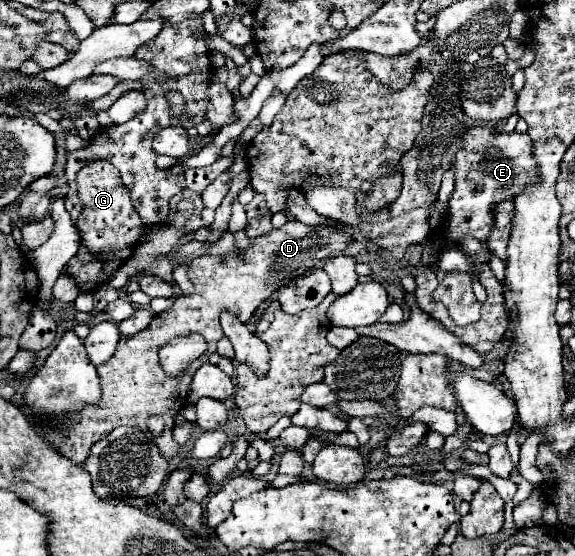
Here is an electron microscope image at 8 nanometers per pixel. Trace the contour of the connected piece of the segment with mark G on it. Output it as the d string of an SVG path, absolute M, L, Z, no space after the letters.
M94 160L86 164L78 176L78 198L82 202L82 212L76 222L80 232L80 250L78 254L66 264L64 274L74 276L82 290L96 290L104 280L108 280L120 264L132 254L138 240L142 238L142 222L132 206L130 190L124 186L118 170L106 160Z

